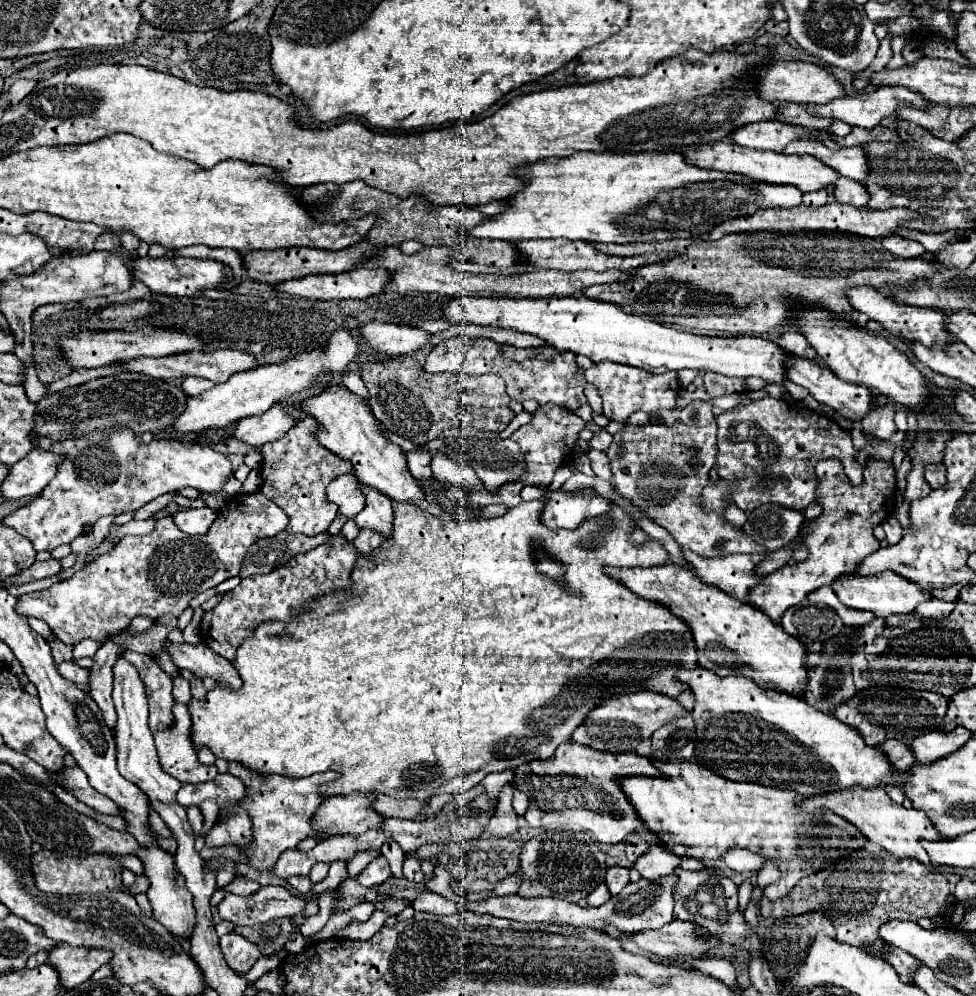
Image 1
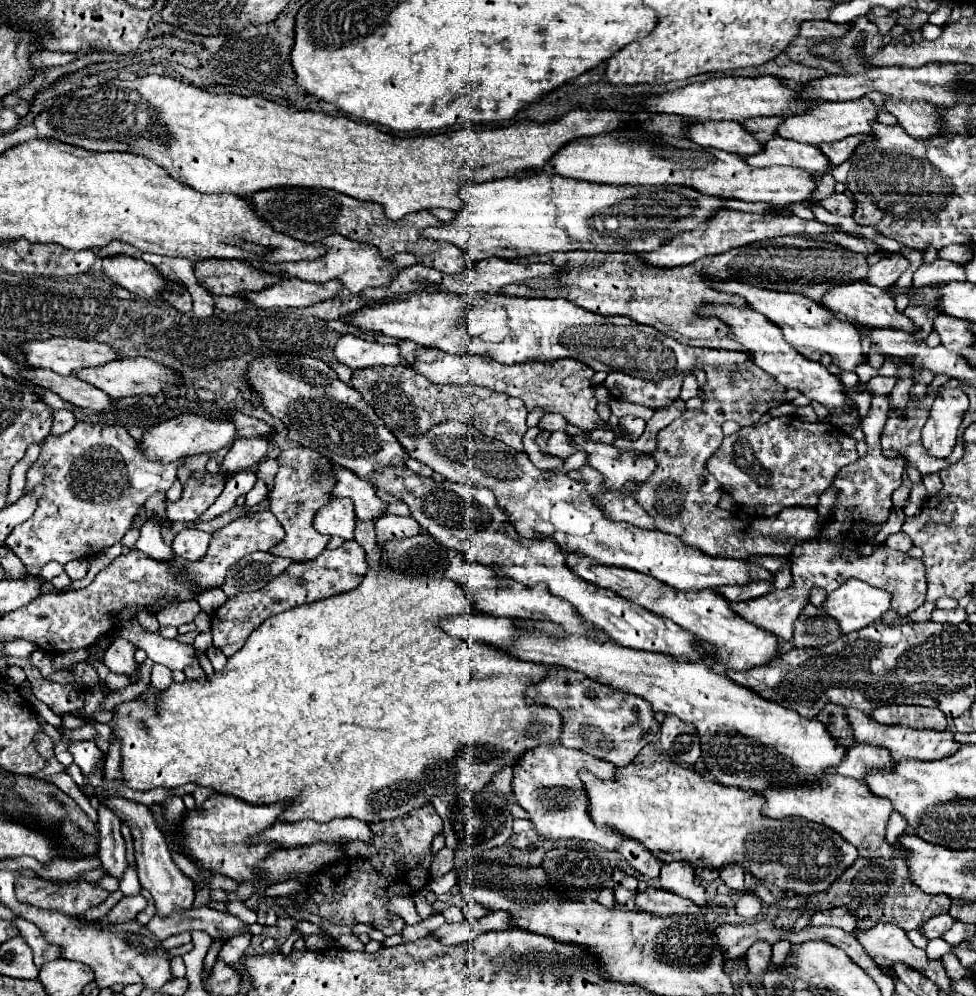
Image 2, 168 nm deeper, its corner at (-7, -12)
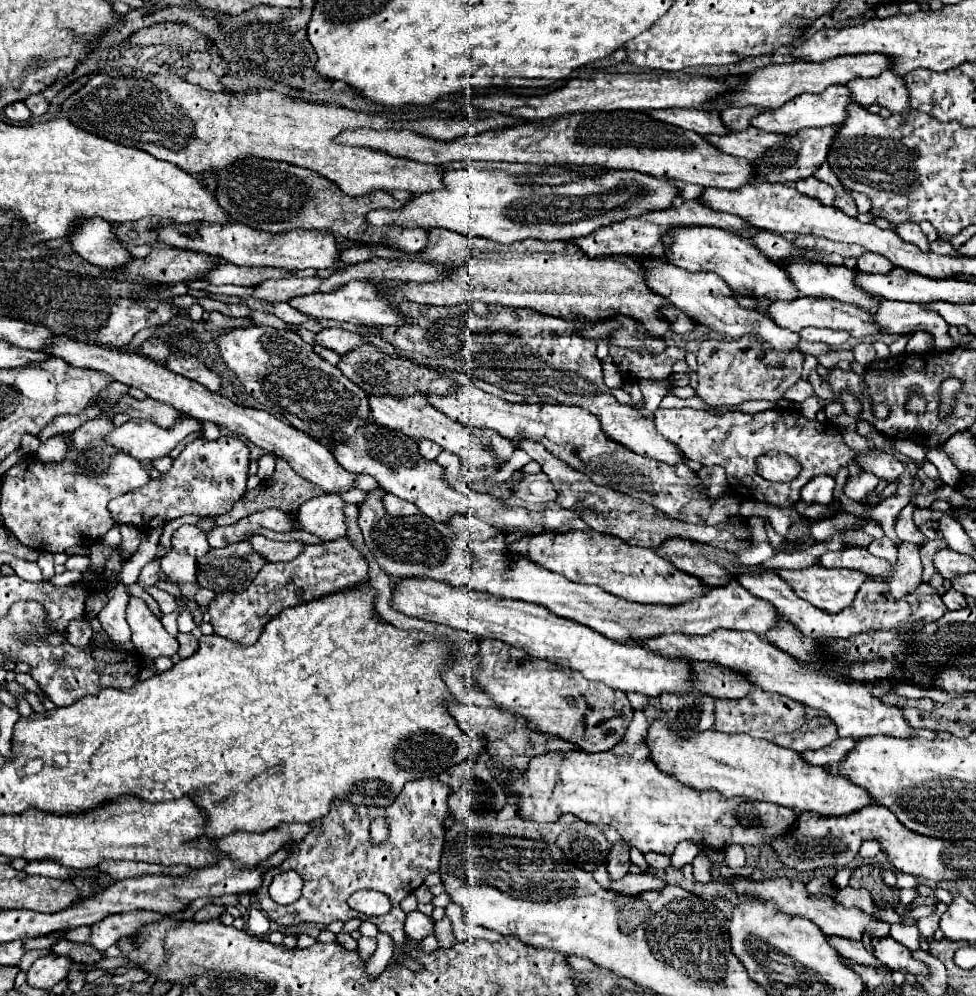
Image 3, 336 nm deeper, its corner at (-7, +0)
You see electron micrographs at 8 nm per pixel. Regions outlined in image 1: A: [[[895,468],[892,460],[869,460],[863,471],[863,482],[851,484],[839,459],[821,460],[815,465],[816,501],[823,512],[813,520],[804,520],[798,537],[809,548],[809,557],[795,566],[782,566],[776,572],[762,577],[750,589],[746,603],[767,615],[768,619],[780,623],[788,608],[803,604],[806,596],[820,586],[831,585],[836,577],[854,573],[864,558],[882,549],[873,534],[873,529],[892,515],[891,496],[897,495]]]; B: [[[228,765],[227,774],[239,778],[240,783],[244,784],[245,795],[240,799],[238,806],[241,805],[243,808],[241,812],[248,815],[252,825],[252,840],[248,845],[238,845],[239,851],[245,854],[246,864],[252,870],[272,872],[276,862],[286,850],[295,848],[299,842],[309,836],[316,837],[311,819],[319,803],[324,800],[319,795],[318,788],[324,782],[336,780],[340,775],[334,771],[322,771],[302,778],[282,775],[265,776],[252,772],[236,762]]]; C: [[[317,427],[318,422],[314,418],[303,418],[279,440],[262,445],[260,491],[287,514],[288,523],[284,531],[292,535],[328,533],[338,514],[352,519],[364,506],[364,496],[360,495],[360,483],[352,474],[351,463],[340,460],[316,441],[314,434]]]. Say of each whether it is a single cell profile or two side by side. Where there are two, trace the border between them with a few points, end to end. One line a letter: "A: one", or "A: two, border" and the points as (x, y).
A: one
B: one
C: two, border (351, 473), (343, 473), (335, 477), (325, 489), (325, 499), (335, 507), (338, 513)

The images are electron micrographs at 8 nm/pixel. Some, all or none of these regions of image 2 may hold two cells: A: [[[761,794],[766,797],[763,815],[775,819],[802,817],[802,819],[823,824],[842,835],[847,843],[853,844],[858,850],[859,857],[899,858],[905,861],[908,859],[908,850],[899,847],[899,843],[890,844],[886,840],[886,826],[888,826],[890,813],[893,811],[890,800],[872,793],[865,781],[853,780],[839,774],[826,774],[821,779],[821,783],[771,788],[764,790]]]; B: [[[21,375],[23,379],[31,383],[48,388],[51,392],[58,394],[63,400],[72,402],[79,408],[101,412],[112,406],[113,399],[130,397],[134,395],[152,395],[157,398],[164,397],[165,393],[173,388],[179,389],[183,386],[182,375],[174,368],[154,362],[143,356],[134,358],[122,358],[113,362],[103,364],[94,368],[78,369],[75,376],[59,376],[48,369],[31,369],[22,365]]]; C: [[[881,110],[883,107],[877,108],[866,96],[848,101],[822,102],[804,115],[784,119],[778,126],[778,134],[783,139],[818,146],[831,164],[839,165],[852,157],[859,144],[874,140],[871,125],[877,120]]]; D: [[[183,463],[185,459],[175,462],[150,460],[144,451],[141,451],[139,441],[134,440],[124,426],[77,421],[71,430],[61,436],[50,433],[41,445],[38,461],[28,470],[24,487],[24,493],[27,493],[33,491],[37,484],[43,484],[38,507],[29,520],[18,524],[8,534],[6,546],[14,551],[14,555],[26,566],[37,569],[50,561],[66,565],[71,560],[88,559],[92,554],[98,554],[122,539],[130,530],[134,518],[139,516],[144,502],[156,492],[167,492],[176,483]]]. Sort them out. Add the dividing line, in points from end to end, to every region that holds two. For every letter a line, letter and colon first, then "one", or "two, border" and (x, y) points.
A: one
B: two, border (74, 376), (103, 390), (112, 399)
C: two, border (870, 133), (850, 135), (835, 141), (823, 142), (818, 146)
D: one

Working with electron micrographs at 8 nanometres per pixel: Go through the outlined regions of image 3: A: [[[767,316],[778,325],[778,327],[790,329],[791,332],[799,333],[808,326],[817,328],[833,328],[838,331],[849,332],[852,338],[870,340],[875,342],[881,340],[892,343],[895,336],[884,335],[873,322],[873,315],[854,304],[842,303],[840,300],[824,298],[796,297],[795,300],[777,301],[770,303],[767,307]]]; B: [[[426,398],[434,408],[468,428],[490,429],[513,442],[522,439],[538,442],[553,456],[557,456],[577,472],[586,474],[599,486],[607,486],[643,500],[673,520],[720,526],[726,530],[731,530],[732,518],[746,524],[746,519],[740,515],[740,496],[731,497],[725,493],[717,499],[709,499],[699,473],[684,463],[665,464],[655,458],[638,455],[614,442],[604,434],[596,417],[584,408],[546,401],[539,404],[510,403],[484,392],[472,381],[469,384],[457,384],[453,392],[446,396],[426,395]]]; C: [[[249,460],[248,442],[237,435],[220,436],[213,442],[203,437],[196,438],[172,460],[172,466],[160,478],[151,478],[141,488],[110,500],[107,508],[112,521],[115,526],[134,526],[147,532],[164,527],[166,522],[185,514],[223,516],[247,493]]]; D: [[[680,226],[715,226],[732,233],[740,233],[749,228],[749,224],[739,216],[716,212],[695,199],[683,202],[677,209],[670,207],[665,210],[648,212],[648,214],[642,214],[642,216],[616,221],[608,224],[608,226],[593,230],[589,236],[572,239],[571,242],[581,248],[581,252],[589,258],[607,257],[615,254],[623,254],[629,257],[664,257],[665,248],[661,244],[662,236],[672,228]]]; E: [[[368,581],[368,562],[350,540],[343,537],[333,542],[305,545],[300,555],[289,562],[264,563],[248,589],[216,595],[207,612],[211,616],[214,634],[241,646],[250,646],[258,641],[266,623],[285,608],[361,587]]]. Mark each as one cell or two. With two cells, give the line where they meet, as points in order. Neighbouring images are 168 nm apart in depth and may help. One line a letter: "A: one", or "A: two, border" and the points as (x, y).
A: one
B: one
C: one
D: one
E: one

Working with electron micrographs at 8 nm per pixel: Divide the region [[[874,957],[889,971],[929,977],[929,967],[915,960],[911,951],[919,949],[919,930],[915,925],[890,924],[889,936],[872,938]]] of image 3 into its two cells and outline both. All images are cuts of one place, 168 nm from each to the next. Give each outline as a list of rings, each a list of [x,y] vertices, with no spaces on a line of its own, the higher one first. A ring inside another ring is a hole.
[[[890,924],[889,935],[911,951],[919,949],[919,930],[915,925]]]
[[[890,935],[883,936],[881,939],[872,938],[871,943],[874,948],[874,957],[885,969],[929,977],[929,967],[925,966],[922,961],[915,960],[911,950],[896,942]]]

